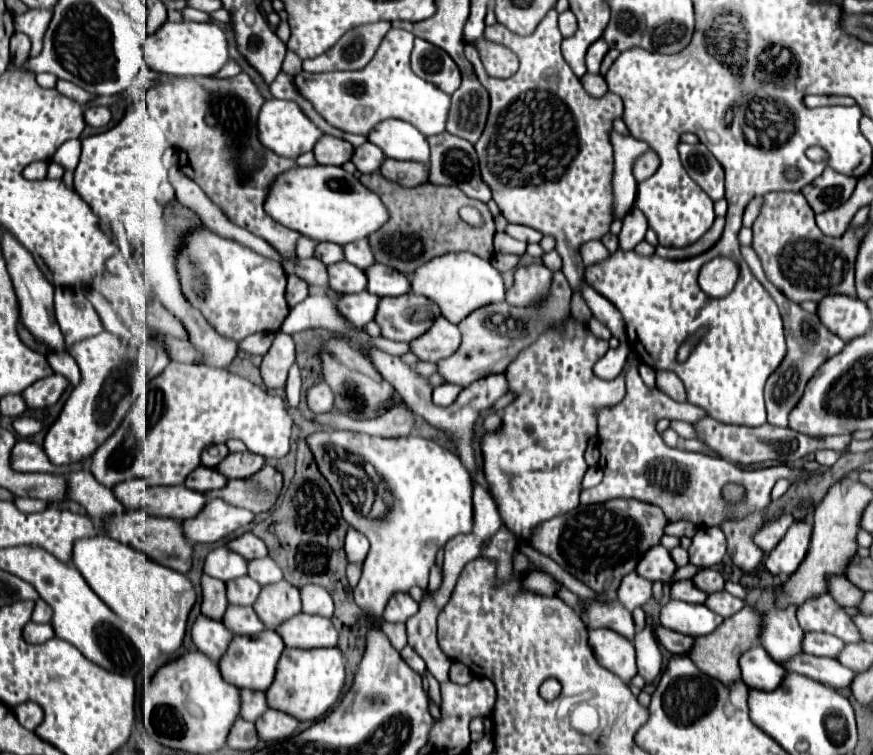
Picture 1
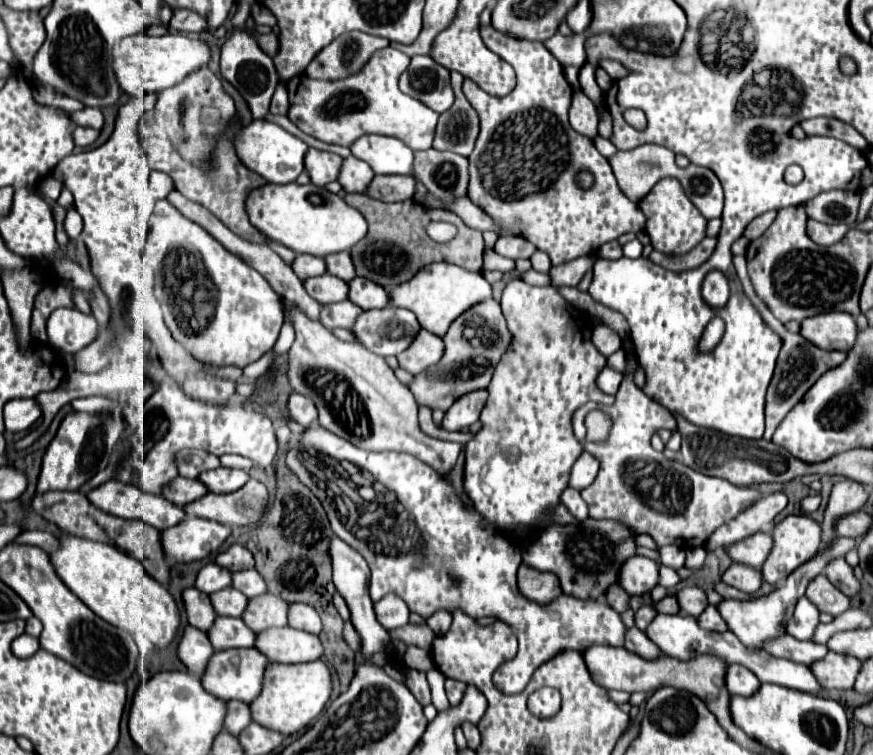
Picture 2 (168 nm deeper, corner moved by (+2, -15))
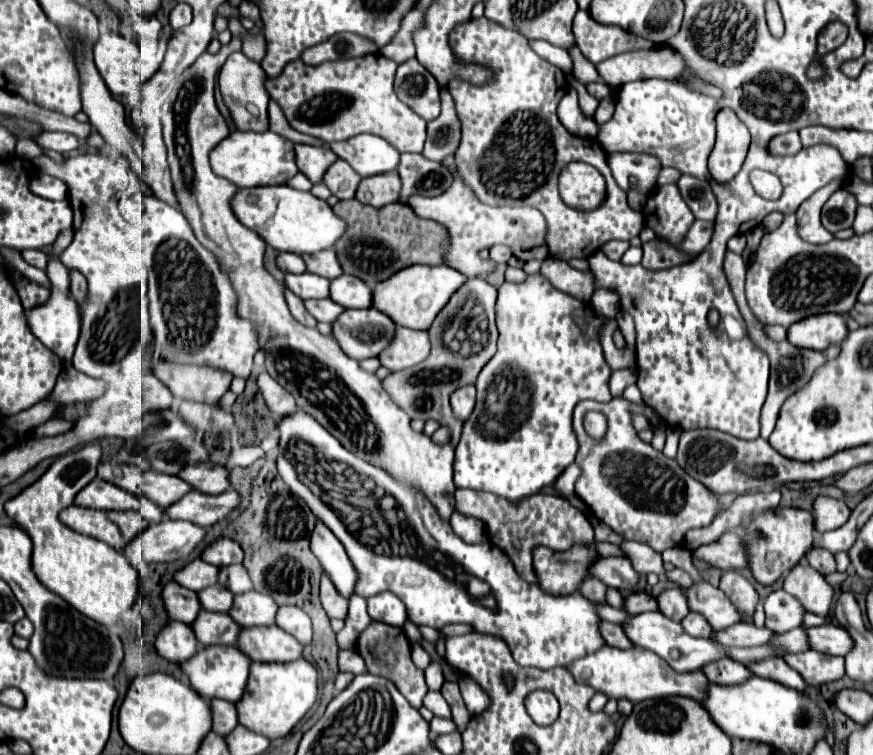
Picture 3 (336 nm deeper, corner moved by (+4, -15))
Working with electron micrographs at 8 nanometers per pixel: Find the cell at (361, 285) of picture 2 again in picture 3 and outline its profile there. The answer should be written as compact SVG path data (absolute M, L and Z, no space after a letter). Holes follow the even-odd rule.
M340 275L330 285L330 297L346 309L372 307L372 289L354 275Z

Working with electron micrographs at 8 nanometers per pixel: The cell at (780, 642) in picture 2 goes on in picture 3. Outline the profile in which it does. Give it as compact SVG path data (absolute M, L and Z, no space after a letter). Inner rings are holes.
M738 623L726 631L714 633L714 637L726 647L764 647L772 645L774 635L776 633L768 631L768 627L760 629L754 623Z

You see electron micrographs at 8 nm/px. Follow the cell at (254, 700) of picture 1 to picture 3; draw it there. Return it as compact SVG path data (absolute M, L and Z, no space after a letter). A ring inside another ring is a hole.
M212 699L210 701L212 707L212 729L218 735L228 735L236 725L238 725L238 711L236 705L230 701L222 701L222 699Z

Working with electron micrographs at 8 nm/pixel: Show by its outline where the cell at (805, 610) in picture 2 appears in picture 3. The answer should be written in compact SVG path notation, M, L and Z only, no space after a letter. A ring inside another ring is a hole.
M784 589L770 593L764 599L766 611L766 627L776 633L786 633L794 627L804 625L804 607L802 603L788 595Z

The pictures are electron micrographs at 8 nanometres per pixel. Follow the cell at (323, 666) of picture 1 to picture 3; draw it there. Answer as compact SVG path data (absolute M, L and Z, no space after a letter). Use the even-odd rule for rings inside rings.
M306 659L290 663L252 663L244 697L236 703L240 725L266 735L284 737L318 699L318 669Z

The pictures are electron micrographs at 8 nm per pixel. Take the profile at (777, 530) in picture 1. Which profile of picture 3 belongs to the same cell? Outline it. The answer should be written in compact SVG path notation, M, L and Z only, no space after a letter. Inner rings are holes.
M724 533L716 543L698 547L692 555L720 569L748 567L748 549L744 547L744 539L738 533Z

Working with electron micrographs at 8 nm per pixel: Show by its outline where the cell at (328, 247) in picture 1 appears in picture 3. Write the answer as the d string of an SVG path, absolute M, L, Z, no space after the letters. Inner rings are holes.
M280 253L276 263L286 273L304 273L306 271L304 259L300 255L296 255L296 253Z

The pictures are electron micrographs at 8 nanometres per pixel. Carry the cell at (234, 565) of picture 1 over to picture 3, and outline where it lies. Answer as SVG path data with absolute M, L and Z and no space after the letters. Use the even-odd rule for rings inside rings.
M194 559L192 563L188 563L182 571L178 571L174 575L174 581L186 589L192 589L198 593L198 591L218 583L218 567L212 567L212 565L204 563L202 559Z

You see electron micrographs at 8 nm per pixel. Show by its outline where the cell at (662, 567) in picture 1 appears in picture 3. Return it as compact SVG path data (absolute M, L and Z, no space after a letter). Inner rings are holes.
M600 557L592 565L592 575L618 591L634 589L640 577L628 557Z

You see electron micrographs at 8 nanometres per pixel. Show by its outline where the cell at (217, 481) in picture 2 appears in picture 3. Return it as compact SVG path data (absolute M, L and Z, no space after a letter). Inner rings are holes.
M198 463L198 465L188 465L178 473L180 479L190 483L194 489L200 489L202 493L218 495L230 489L230 473L222 465L212 465L208 463Z

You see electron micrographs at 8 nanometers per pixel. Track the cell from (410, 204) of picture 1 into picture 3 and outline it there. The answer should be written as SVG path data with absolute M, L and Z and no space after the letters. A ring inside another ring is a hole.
M358 199L338 201L334 213L346 219L348 231L336 243L338 261L348 275L356 275L370 287L390 279L404 267L424 263L424 265L442 265L446 263L446 253L450 247L448 229L436 221L428 221L418 217L410 205L392 203L380 209L372 205L364 205Z

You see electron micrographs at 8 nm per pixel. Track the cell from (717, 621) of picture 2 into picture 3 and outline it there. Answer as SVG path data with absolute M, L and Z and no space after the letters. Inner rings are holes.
M688 613L686 619L682 621L682 627L692 637L712 637L714 635L710 623L700 613Z

